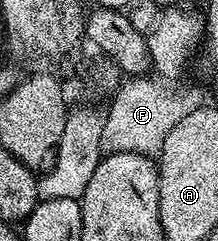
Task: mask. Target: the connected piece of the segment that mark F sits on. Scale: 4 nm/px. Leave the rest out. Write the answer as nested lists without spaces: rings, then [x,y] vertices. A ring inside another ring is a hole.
[[[151,75],[142,77],[128,76],[110,98],[111,106],[107,109],[107,118],[102,118],[102,152],[108,153],[145,153],[158,154],[165,143],[165,135],[173,131],[175,117],[187,109],[187,101],[178,99],[178,92],[171,90],[166,80],[156,79]]]

